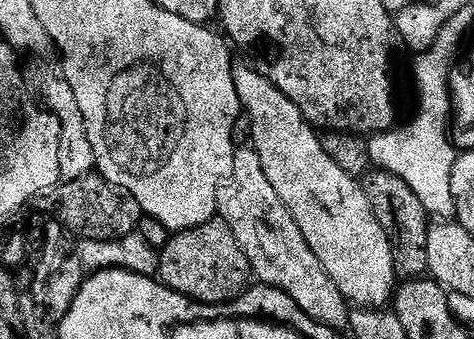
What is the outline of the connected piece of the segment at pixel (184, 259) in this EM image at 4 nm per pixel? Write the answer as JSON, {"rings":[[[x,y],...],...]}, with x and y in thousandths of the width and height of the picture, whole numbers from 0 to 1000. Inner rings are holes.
{"rings":[[[456,637],[416,673],[363,687],[335,740],[331,820],[346,844],[399,873],[409,891],[460,903],[464,891],[489,891],[508,873],[532,841],[534,799],[483,661]]]}

